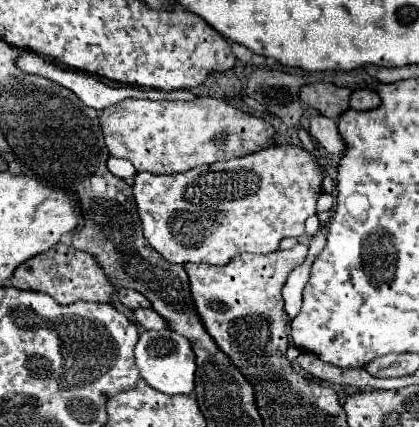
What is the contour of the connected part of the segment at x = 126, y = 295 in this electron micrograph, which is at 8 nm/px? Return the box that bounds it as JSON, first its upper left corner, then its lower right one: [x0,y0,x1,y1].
[117,288,151,310]

